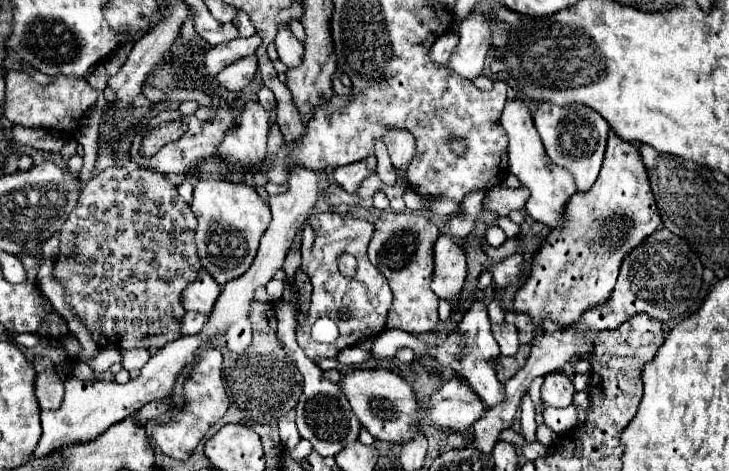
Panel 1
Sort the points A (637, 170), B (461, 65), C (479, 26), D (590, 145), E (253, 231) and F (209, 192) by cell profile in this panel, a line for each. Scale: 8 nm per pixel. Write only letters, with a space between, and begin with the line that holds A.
A
B C
D
E F

